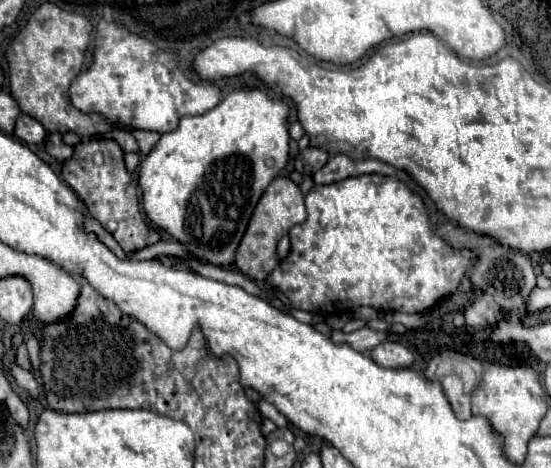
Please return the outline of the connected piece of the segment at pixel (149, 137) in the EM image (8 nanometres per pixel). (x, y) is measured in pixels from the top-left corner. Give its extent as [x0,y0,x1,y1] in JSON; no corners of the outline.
[129,129,161,155]

